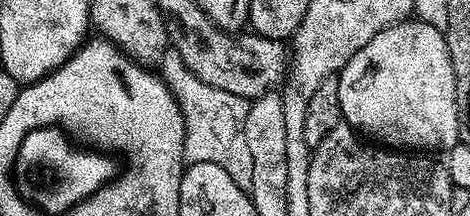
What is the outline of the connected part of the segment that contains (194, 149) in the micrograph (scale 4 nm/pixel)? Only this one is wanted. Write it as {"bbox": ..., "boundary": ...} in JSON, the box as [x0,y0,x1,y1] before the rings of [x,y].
{"bbox":[165,51,253,190],"boundary":[[[171,51],[165,58],[165,80],[167,90],[175,96],[185,123],[183,155],[190,163],[217,163],[224,171],[229,171],[237,187],[251,190],[253,187],[253,159],[249,156],[249,147],[245,144],[245,115],[248,98],[229,95],[229,91],[217,91],[209,83],[201,83],[189,67]]]}

